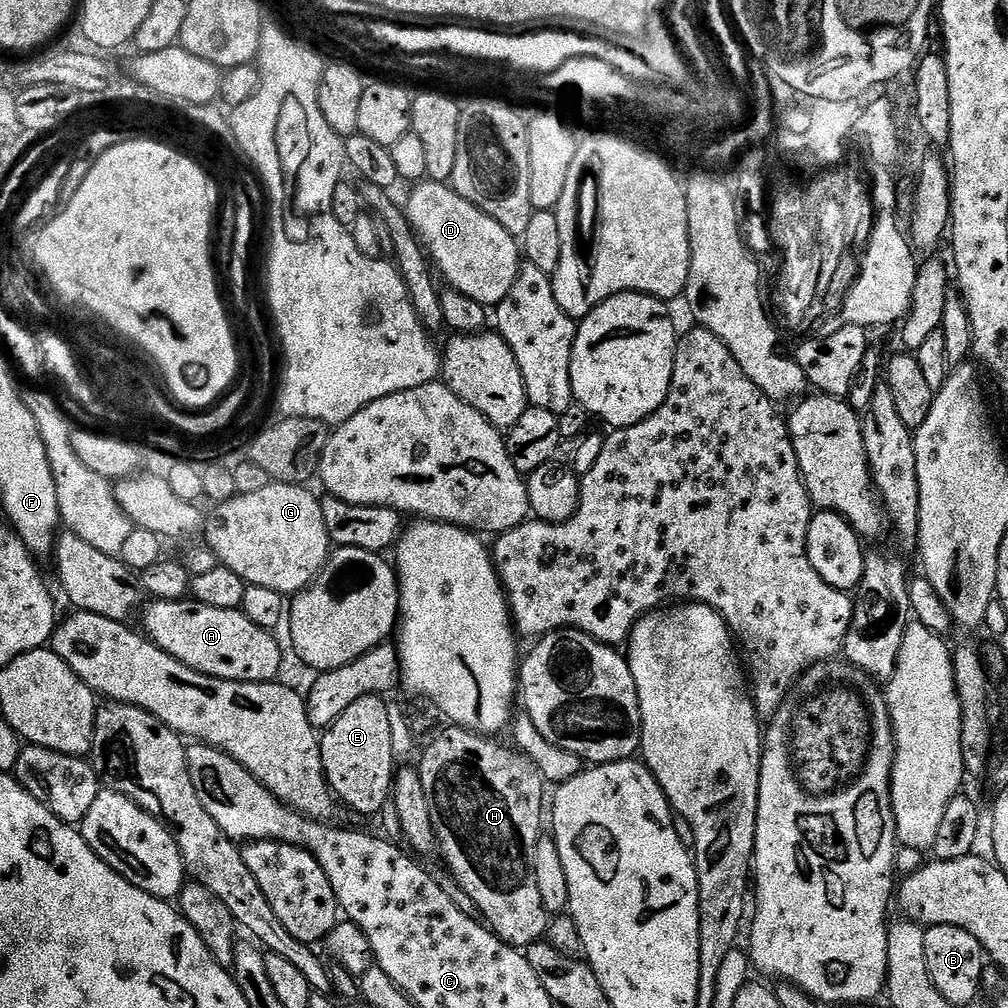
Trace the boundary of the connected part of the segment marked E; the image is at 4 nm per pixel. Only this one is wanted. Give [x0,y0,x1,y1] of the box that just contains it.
[320,695,394,816]

